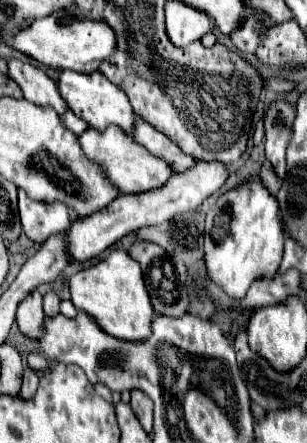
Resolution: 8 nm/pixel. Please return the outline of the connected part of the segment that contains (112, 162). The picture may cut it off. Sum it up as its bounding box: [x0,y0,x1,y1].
[79,126,173,194]

